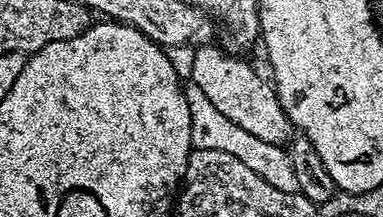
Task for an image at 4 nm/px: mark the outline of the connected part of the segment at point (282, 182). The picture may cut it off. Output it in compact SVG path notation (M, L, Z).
M188 81L183 84L183 88L186 105L190 105L190 137L193 148L218 149L218 153L230 153L230 157L238 157L242 165L258 173L258 177L262 177L266 185L274 185L274 189L282 189L282 193L298 192L298 180L294 177L292 162L285 148L270 145L270 141L262 141L239 125L234 125L230 117L222 117L222 113L218 113L218 109L210 105L210 97L206 97L206 93L198 89L198 85Z

